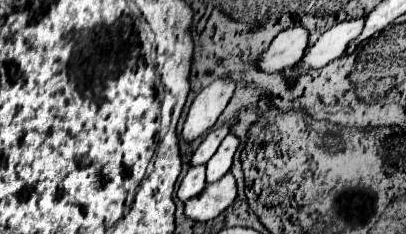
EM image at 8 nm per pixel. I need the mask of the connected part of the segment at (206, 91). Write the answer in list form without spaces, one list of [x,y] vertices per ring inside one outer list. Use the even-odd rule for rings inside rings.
[[[231,78],[215,80],[213,84],[203,88],[189,108],[187,120],[183,124],[183,138],[191,142],[197,136],[209,132],[215,126],[219,114],[229,104],[233,92],[235,92],[235,80]]]

